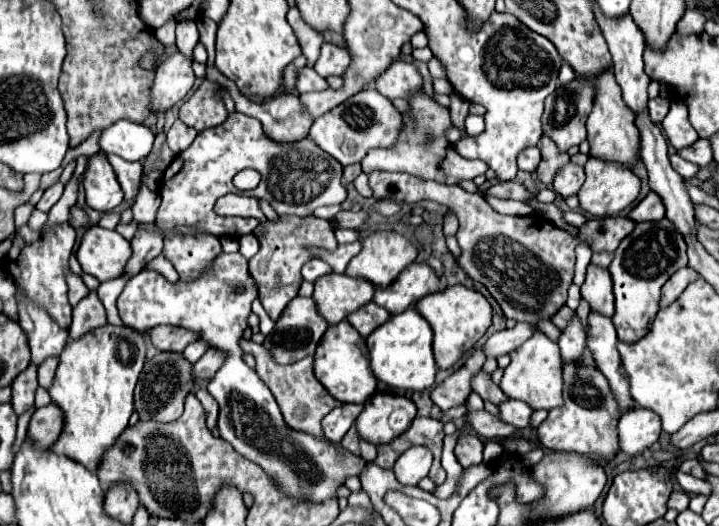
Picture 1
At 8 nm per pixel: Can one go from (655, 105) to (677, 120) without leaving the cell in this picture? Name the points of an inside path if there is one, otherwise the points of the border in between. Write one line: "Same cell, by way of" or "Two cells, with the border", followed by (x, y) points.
Two cells, with the border (661, 123), (665, 119), (665, 116), (669, 113), (671, 98)

